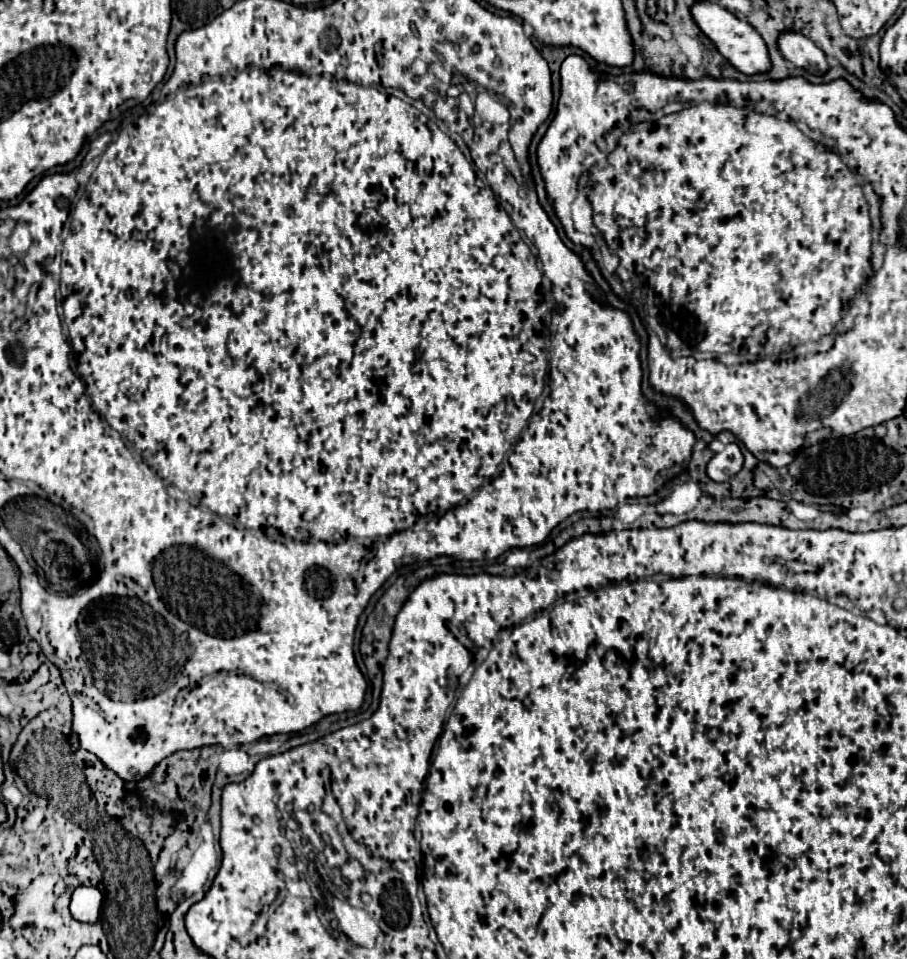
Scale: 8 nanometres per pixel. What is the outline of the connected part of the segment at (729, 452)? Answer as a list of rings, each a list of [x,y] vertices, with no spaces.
[[[731,443],[721,453],[713,455],[713,459],[707,463],[707,477],[711,481],[723,483],[723,481],[731,479],[735,473],[739,473],[741,467],[743,467],[743,455],[741,455],[739,447],[735,443]]]

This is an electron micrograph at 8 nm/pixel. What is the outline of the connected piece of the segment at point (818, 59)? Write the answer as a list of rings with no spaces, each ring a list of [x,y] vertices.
[[[791,31],[779,33],[777,45],[787,61],[807,69],[809,73],[825,73],[829,69],[825,61],[825,53],[801,33],[791,33]]]

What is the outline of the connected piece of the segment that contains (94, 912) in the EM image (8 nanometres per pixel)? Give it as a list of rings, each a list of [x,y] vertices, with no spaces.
[[[77,887],[71,901],[71,915],[77,921],[97,921],[103,895],[97,887]]]

